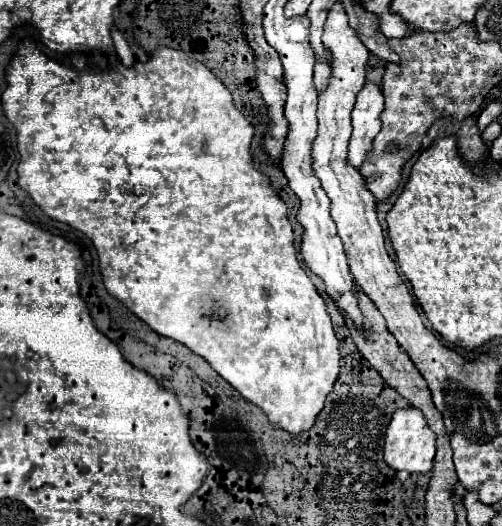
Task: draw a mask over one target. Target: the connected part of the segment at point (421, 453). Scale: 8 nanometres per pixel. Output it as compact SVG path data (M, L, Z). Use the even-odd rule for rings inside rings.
M414 406L396 410L392 414L390 426L386 430L386 444L384 444L384 460L388 462L388 466L392 466L394 470L406 470L410 474L418 472L430 472L432 470L432 462L434 462L434 454L436 454L436 434L428 428L424 414L420 414L420 410L416 410Z

